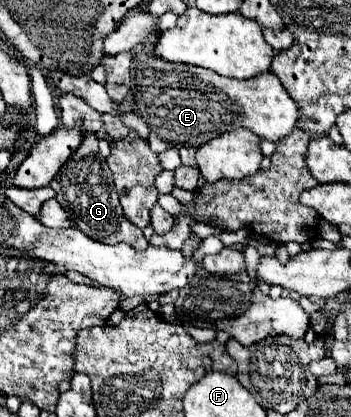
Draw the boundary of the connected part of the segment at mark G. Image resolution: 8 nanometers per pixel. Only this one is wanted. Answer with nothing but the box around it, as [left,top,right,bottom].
[55,133,149,249]

